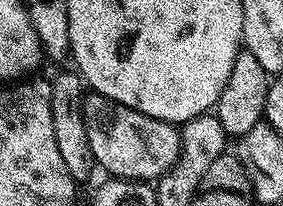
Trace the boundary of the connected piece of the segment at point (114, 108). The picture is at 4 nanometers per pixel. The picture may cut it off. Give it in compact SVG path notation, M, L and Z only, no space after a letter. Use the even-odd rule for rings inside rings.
M89 94L81 101L81 113L87 126L87 142L91 142L91 154L96 167L101 168L113 178L136 180L138 182L157 182L177 165L181 156L181 133L165 120L156 120L139 110L108 100L106 96Z

